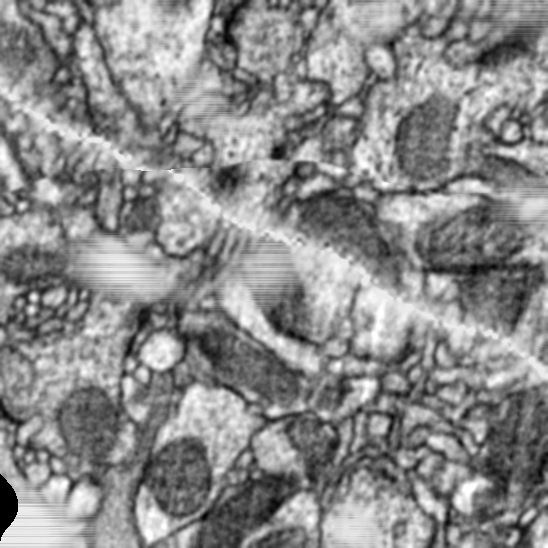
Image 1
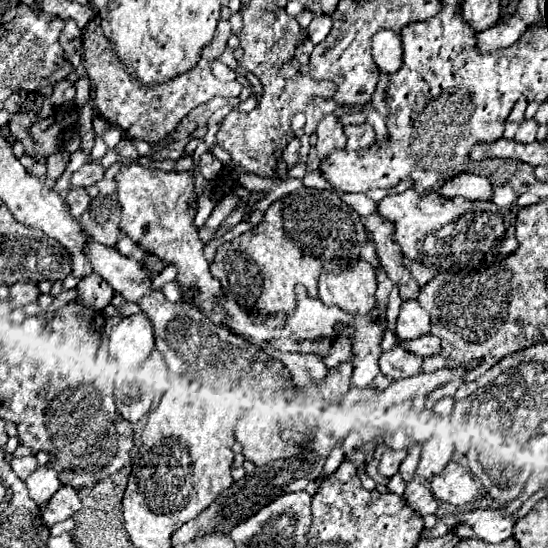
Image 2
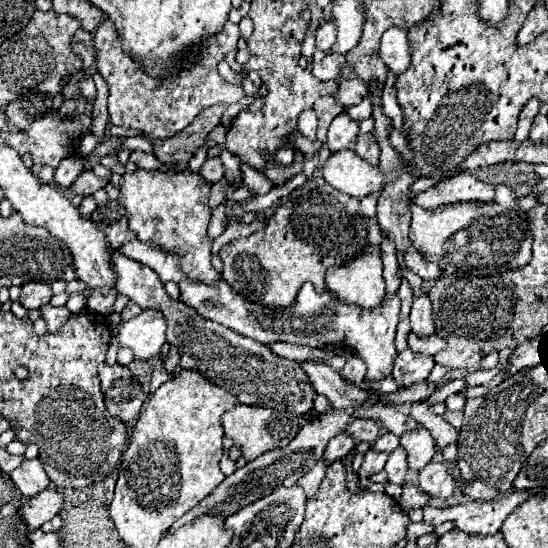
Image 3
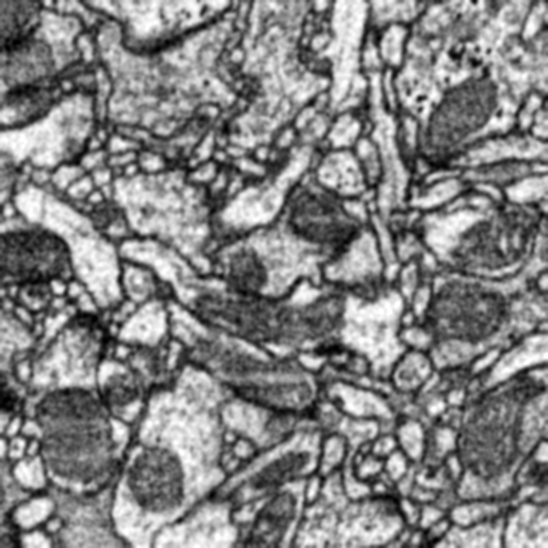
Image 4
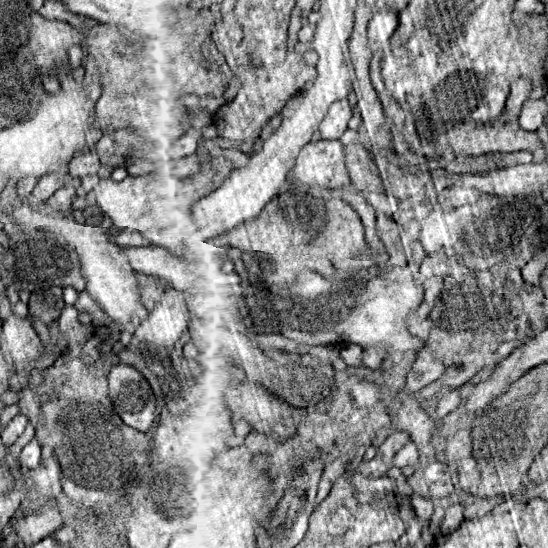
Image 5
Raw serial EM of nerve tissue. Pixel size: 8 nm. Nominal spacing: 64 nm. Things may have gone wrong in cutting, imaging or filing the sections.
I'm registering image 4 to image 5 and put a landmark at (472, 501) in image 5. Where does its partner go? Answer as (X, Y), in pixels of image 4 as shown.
(460, 506)

